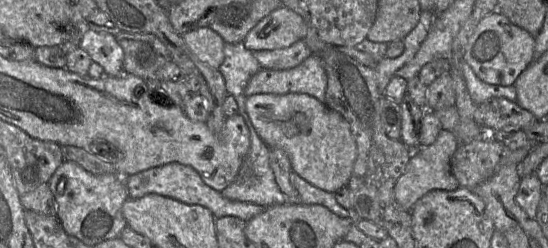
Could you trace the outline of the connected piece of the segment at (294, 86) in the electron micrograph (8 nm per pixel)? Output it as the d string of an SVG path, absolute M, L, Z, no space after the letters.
M312 54L298 66L287 70L270 70L260 68L248 81L244 93L246 97L255 94L305 93L325 103L327 74L320 56Z

